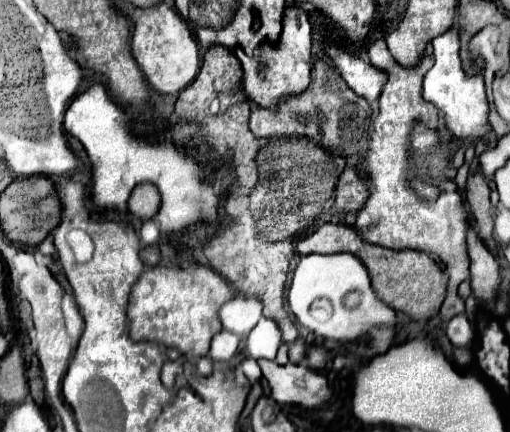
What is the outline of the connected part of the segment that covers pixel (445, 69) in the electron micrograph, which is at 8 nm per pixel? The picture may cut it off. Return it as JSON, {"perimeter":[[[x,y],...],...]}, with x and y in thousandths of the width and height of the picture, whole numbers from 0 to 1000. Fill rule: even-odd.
{"perimeter":[[[890,58],[871,81],[855,86],[855,95],[847,95],[847,113],[851,113],[855,146],[831,178],[831,229],[847,234],[863,252],[863,266],[878,294],[878,308],[890,322],[902,322],[902,326],[945,322],[961,294],[949,188],[941,174],[914,169],[906,155],[898,63]]]}

